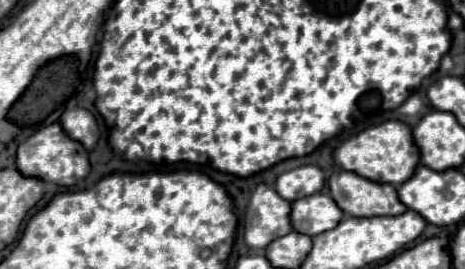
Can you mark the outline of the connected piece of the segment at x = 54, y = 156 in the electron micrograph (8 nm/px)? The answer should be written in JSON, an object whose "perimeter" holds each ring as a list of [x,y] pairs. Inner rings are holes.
{"perimeter":[[[58,122],[38,130],[26,142],[22,142],[18,146],[16,164],[24,176],[34,176],[34,178],[40,178],[46,182],[54,182],[58,186],[74,186],[78,180],[86,178],[90,172],[86,148],[80,142],[72,140]]]}

